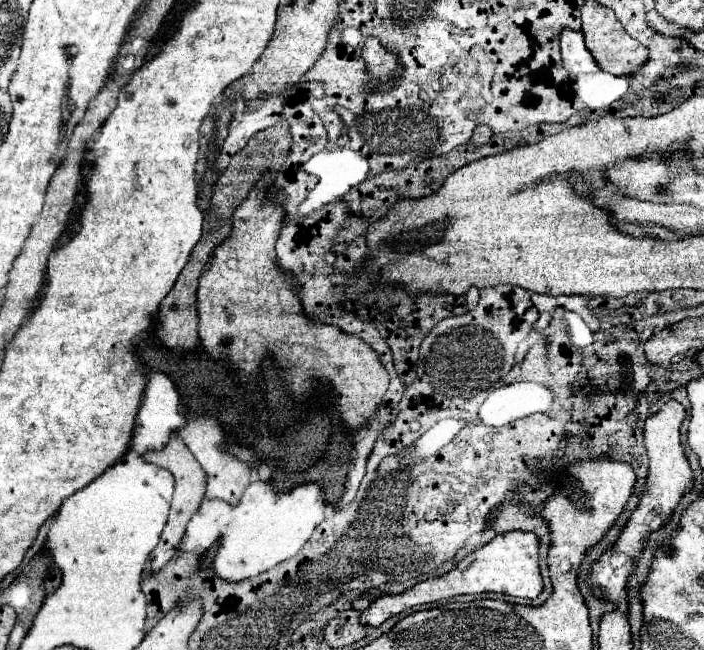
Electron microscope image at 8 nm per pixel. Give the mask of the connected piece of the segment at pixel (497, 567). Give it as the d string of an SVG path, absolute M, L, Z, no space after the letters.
M511 530L505 534L497 534L493 540L489 540L479 550L469 552L447 574L423 580L401 594L379 596L377 600L371 602L369 608L361 610L359 622L365 626L381 626L389 616L411 610L413 606L419 606L419 604L437 602L437 600L451 598L457 594L497 592L497 594L509 594L509 596L519 596L519 598L537 598L541 594L541 588L543 588L537 556L539 556L539 544L537 544L537 536L533 536L533 532Z

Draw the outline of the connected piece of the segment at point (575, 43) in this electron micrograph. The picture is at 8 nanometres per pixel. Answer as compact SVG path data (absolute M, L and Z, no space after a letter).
M565 28L565 32L561 34L561 56L563 56L563 68L571 74L589 74L599 70L599 64L585 48L583 32L573 32Z

